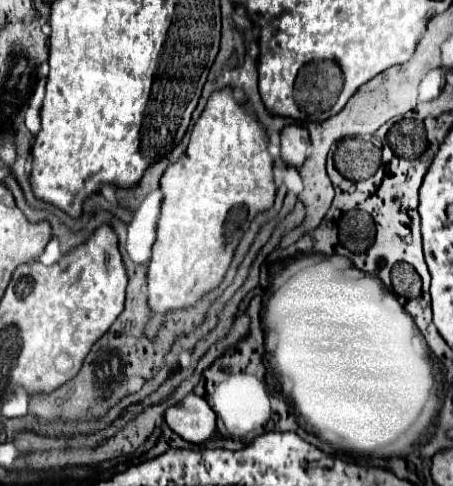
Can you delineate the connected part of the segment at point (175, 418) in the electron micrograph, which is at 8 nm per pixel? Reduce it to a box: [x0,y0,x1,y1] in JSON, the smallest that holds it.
[166,393,216,443]

